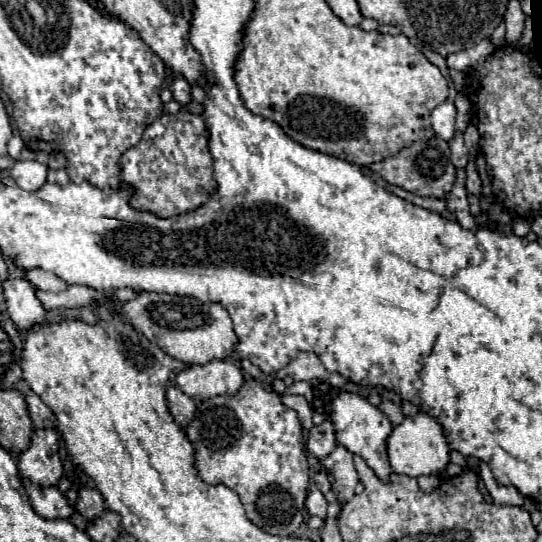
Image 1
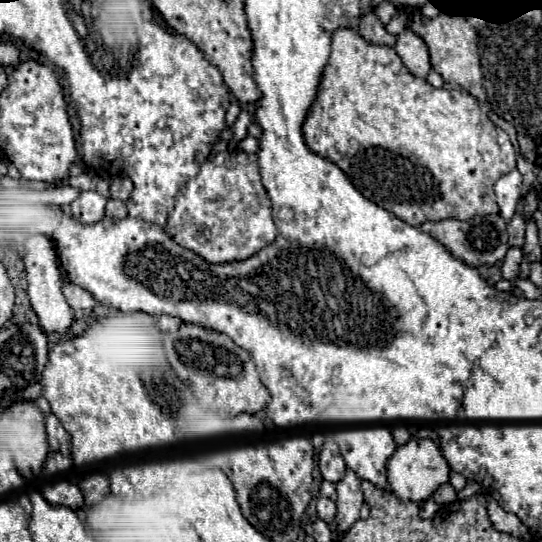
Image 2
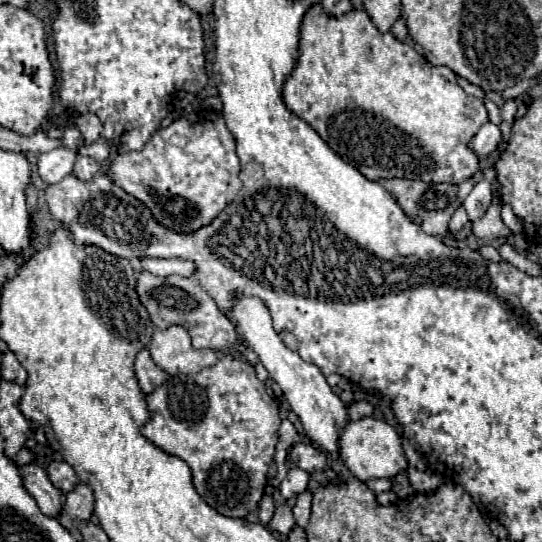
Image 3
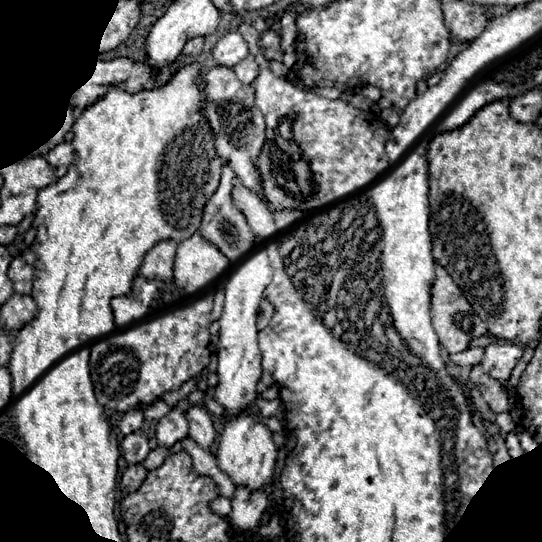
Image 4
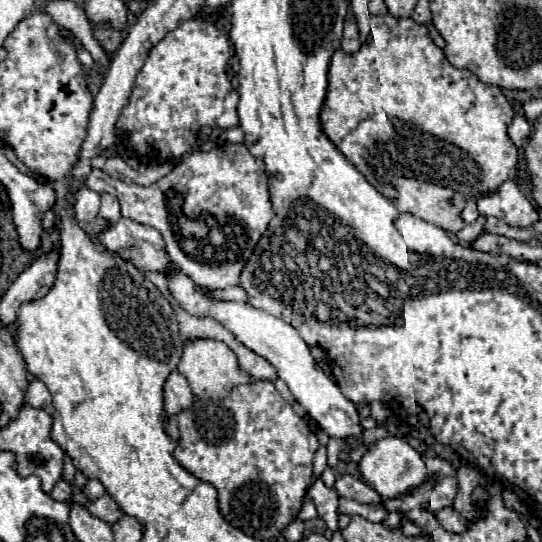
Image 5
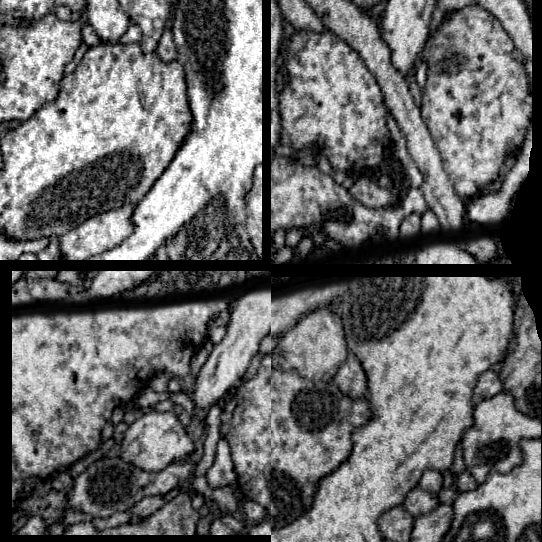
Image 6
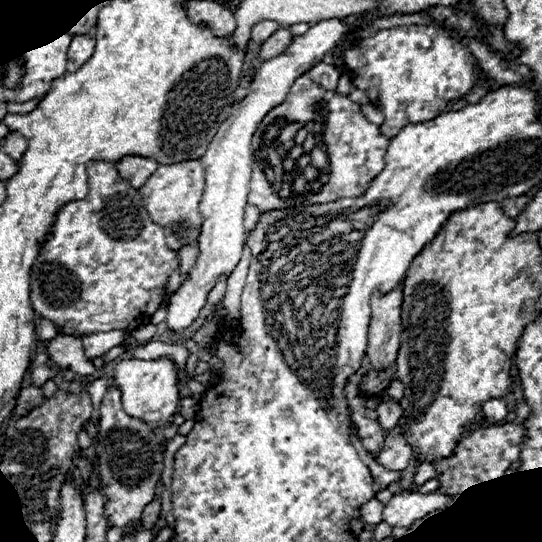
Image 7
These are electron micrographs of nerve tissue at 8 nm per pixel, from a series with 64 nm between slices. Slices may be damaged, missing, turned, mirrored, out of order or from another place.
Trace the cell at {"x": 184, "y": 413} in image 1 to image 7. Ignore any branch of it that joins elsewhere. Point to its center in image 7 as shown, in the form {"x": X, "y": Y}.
{"x": 134, "y": 171}

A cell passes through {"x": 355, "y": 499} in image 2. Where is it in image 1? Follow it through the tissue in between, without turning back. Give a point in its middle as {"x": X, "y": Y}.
{"x": 339, "y": 464}

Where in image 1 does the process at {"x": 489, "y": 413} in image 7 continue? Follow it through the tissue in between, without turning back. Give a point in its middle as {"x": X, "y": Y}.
{"x": 443, "y": 119}

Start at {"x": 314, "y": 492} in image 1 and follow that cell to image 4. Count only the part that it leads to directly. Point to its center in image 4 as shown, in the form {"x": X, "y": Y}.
{"x": 135, "y": 448}

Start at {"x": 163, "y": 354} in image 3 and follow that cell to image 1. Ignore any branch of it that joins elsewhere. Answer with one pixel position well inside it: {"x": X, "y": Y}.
{"x": 201, "y": 383}

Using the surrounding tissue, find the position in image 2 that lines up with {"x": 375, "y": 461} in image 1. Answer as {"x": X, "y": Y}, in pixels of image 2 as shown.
{"x": 381, "y": 488}

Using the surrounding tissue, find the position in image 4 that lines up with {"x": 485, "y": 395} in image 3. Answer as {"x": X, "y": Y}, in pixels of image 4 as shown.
{"x": 367, "y": 500}

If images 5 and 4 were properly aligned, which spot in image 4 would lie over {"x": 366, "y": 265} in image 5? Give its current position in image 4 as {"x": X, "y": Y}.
{"x": 369, "y": 283}

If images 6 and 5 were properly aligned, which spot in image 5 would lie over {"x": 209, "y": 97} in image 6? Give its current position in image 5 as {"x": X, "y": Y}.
{"x": 307, "y": 92}

